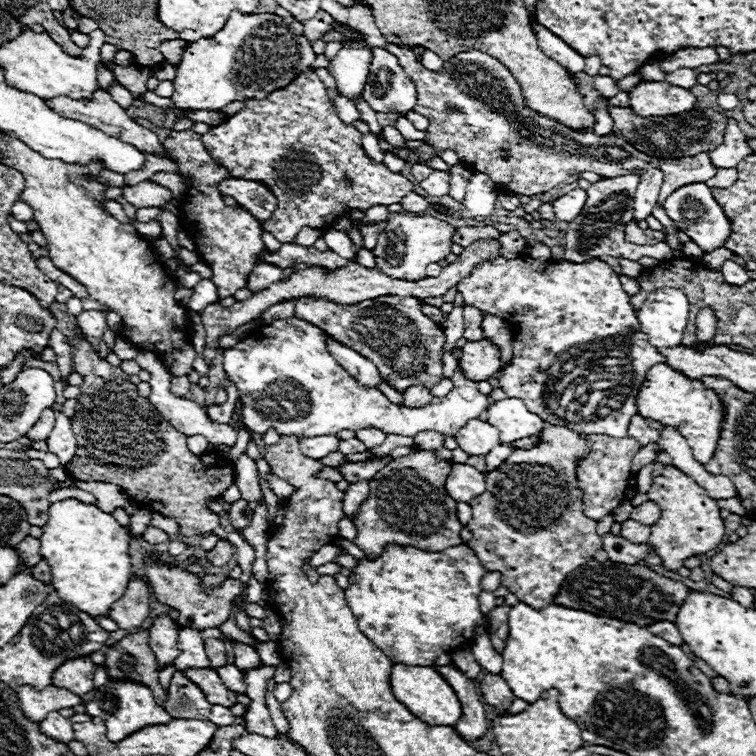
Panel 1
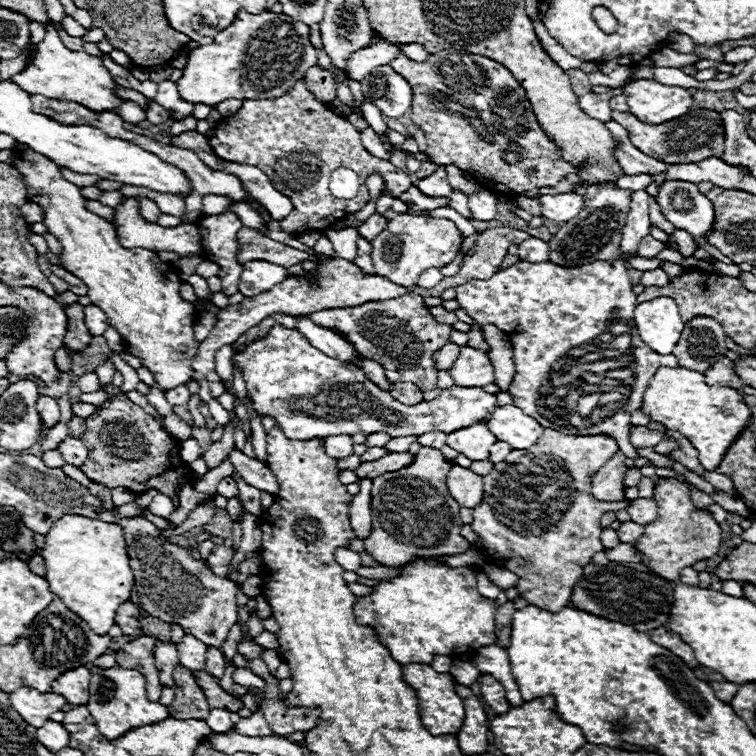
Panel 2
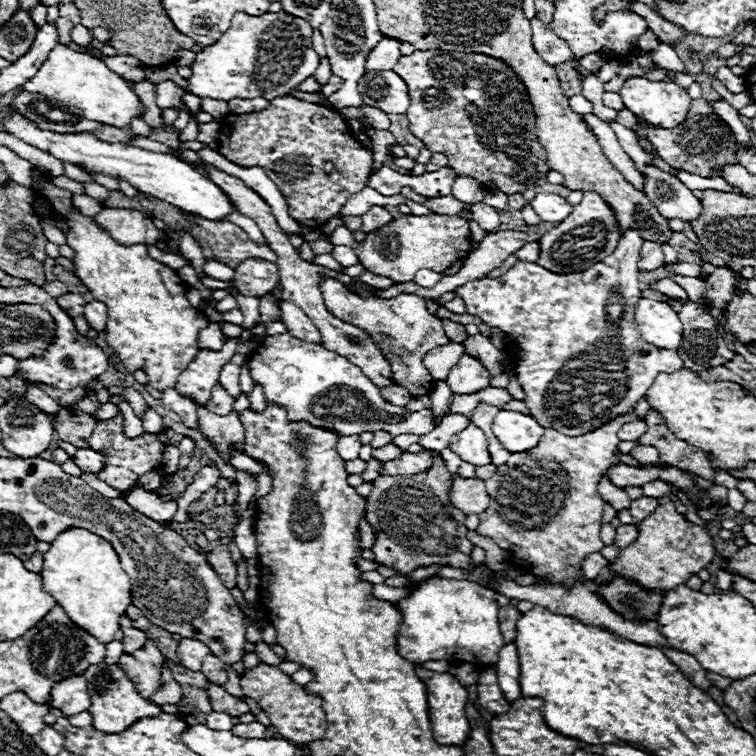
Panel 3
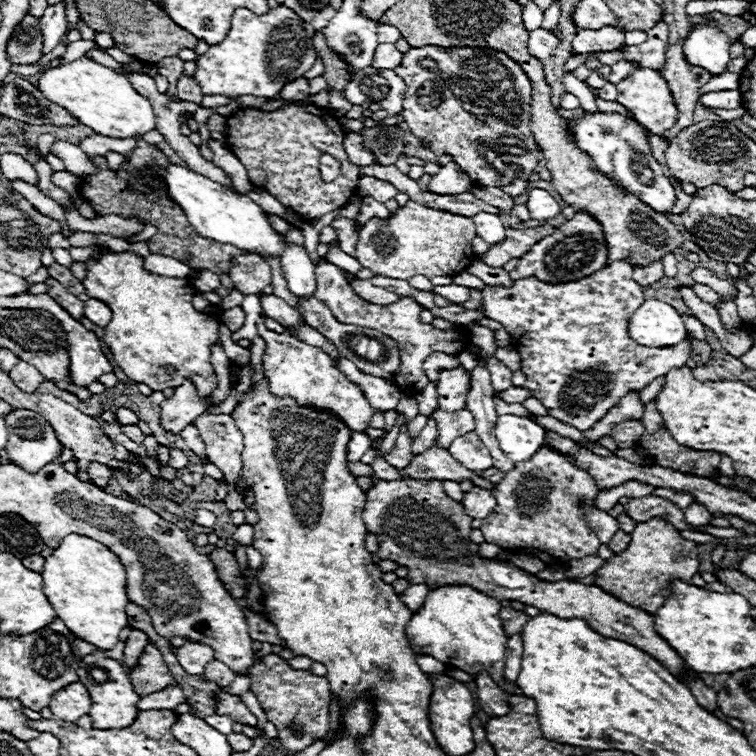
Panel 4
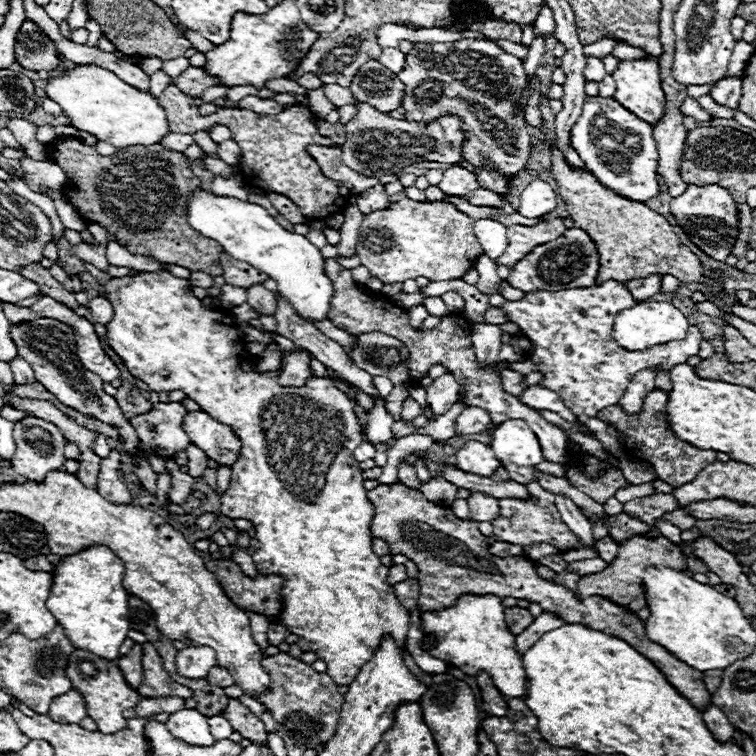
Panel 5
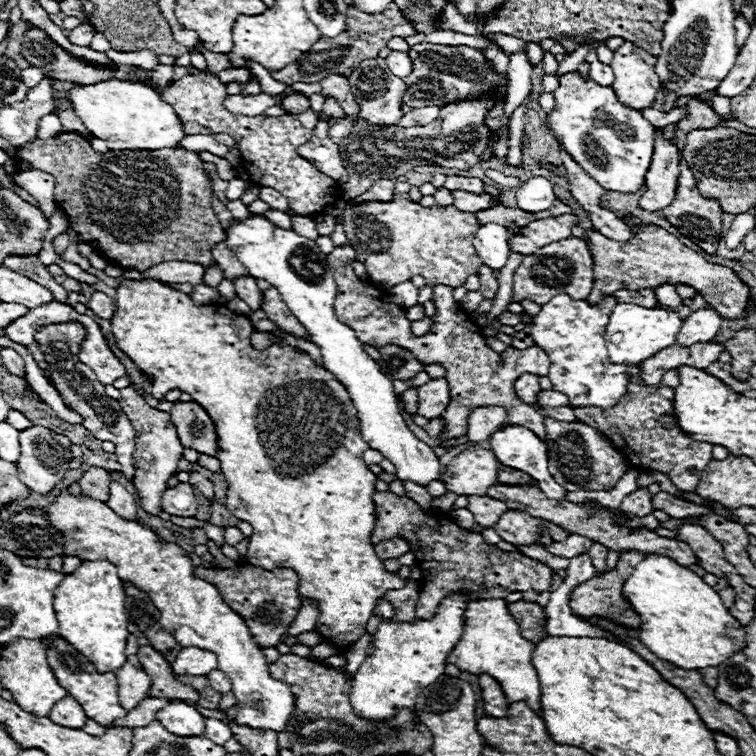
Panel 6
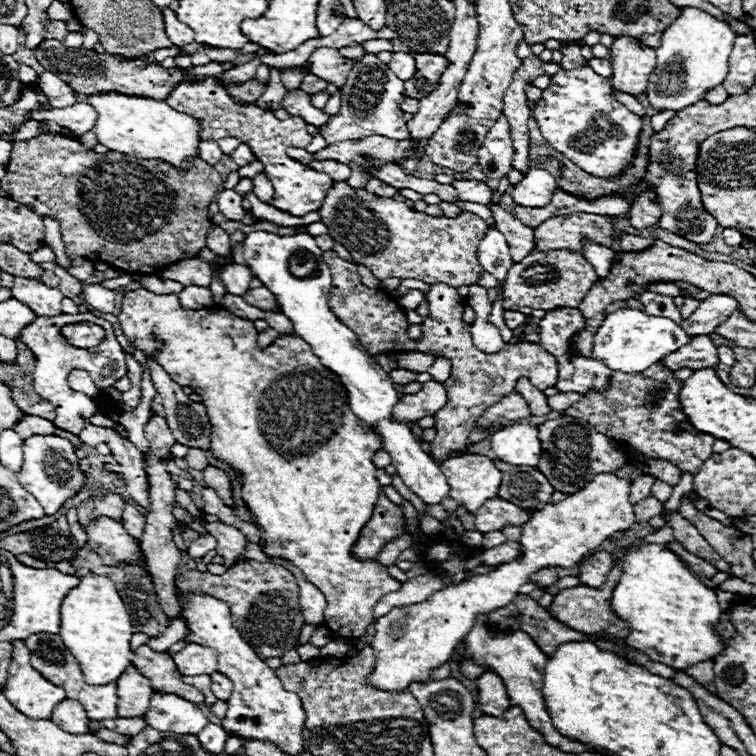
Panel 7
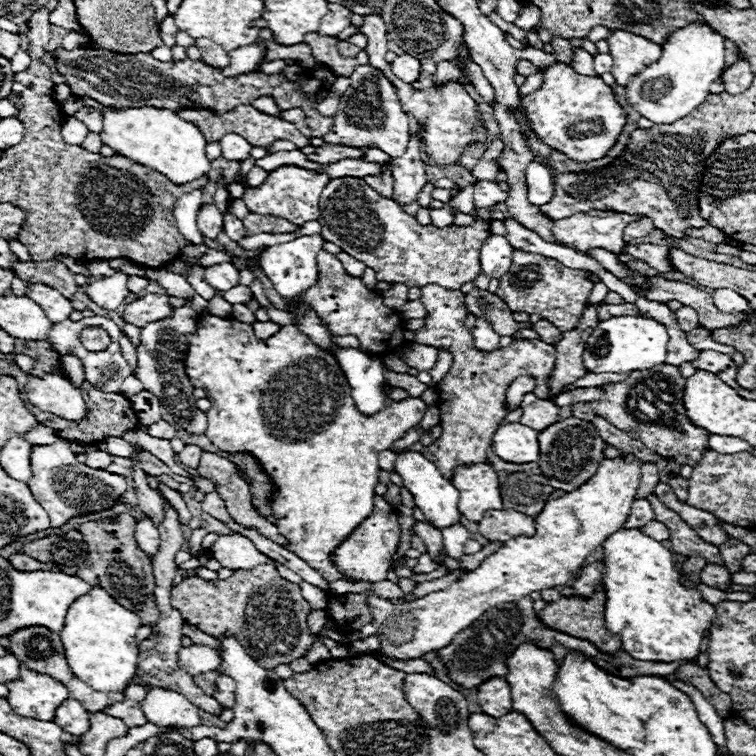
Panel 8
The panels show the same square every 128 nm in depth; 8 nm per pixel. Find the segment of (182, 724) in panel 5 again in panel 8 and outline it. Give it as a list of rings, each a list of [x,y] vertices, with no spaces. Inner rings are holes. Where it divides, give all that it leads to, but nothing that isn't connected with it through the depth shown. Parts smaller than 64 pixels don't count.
[[[150,688],[142,702],[142,710],[146,720],[160,728],[194,728],[202,724],[200,710],[194,704],[182,694],[164,688]]]

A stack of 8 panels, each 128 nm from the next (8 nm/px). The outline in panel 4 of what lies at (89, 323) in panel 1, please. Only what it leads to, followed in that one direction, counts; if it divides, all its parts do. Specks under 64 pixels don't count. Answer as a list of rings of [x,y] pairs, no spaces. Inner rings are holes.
[[[90,298],[90,300],[86,302],[84,316],[86,316],[90,322],[94,322],[96,326],[104,328],[104,326],[110,322],[112,312],[110,312],[110,308],[108,308],[104,302],[100,302],[100,300],[96,300],[96,298]]]

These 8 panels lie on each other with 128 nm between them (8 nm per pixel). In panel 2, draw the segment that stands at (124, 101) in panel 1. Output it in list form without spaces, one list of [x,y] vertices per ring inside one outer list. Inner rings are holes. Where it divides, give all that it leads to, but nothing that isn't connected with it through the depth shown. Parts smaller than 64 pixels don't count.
[[[126,100],[126,102],[120,106],[120,112],[118,112],[118,114],[122,114],[124,120],[126,120],[126,122],[132,122],[132,124],[136,124],[136,122],[140,122],[140,120],[146,118],[144,110],[142,110],[136,102],[132,102],[132,100]]]

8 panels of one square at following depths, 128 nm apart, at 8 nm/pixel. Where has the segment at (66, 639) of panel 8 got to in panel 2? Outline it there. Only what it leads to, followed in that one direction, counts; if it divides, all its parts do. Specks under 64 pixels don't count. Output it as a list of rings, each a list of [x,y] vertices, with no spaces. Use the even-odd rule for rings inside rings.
[[[64,514],[52,524],[38,554],[44,558],[46,580],[52,594],[58,596],[74,614],[82,616],[94,632],[106,634],[114,624],[116,608],[130,600],[134,584],[122,526],[92,520],[88,516]]]

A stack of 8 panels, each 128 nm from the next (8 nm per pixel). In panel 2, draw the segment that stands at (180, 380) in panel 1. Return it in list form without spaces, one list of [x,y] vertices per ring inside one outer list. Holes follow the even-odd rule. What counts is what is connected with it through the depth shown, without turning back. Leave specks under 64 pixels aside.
[[[186,384],[182,386],[176,386],[172,390],[166,390],[166,400],[172,404],[172,406],[178,406],[178,404],[186,404],[190,400],[190,392],[186,388]]]

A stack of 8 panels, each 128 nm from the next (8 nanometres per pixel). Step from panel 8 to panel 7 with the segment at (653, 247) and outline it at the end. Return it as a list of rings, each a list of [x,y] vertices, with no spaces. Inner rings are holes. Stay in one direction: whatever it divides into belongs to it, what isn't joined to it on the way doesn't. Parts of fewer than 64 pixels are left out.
[[[622,234],[620,236],[620,248],[622,250],[644,250],[644,248],[648,248],[650,242],[654,242],[654,240],[652,238],[634,236],[634,234]]]

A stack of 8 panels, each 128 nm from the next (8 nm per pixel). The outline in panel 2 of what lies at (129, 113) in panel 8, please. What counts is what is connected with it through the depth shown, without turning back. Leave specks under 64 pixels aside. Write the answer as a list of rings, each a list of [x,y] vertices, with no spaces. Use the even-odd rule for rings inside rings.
[[[48,28],[46,32],[48,34],[44,36],[42,42],[32,44],[32,46],[36,46],[36,56],[28,62],[28,66],[22,72],[12,76],[12,82],[16,82],[28,94],[42,94],[46,98],[78,102],[78,104],[82,104],[86,108],[92,108],[94,112],[118,110],[122,98],[118,98],[112,92],[114,80],[112,80],[110,72],[102,66],[100,58],[90,56],[86,52],[68,50],[62,44],[56,28]]]

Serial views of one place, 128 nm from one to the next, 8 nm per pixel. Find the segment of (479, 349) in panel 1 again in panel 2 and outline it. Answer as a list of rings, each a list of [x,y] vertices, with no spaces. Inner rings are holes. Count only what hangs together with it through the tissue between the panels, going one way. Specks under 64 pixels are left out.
[[[462,346],[450,374],[456,386],[486,386],[494,382],[494,366],[488,354],[470,346]]]

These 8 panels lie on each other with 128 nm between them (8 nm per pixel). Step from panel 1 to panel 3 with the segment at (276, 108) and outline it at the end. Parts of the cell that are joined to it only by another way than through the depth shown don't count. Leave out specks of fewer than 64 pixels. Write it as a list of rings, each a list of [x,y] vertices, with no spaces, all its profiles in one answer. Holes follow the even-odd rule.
[[[278,96],[270,100],[268,108],[262,112],[248,112],[248,114],[226,114],[220,120],[220,136],[218,136],[218,150],[234,164],[242,166],[262,166],[270,172],[268,174],[276,184],[278,190],[284,192],[290,204],[290,216],[308,228],[320,228],[330,218],[338,218],[346,198],[366,188],[366,180],[372,174],[372,150],[366,150],[352,134],[350,126],[346,124],[344,116],[328,106],[318,106],[312,102],[298,100],[294,96]],[[324,162],[332,162],[334,170],[330,174],[324,172]]]

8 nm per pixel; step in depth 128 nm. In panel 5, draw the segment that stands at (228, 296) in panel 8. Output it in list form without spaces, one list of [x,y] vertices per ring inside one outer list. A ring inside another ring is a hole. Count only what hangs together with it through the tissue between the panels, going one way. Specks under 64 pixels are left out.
[[[276,296],[276,300],[278,300],[278,310],[276,310],[274,318],[276,318],[276,322],[278,322],[278,330],[276,330],[276,332],[278,332],[280,336],[284,336],[284,338],[292,340],[296,346],[300,346],[300,348],[308,350],[308,352],[310,352],[316,360],[320,360],[326,368],[332,368],[334,372],[338,372],[346,382],[354,384],[354,386],[356,386],[356,388],[360,388],[364,394],[368,394],[368,396],[380,396],[378,388],[374,386],[374,376],[370,376],[368,372],[364,372],[362,368],[358,368],[352,360],[348,360],[346,350],[344,350],[338,342],[330,340],[330,338],[328,338],[328,336],[324,336],[318,328],[314,328],[310,322],[302,320],[300,316],[296,316],[294,308],[292,308],[290,304],[286,304],[286,300],[284,300],[284,298]]]

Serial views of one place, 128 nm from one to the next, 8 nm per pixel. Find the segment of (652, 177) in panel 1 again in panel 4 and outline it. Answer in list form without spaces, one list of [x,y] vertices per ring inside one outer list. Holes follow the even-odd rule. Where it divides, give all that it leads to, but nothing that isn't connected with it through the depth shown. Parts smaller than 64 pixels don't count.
[[[618,260],[574,282],[550,284],[530,276],[514,280],[512,286],[484,286],[480,290],[480,310],[484,316],[506,328],[512,336],[512,348],[522,358],[520,370],[528,376],[524,388],[528,388],[530,394],[542,402],[548,416],[570,424],[580,432],[592,428],[628,392],[642,390],[658,376],[666,376],[672,368],[682,368],[690,354],[688,340],[676,346],[652,348],[640,346],[628,336],[628,320],[644,300],[644,288],[632,280],[632,272],[634,268],[630,262]],[[450,284],[450,286],[434,286],[432,292],[438,294],[438,296],[448,298],[452,304],[466,302],[466,300],[468,300],[468,294],[470,294],[470,290],[468,290],[466,286],[458,286],[458,284]]]

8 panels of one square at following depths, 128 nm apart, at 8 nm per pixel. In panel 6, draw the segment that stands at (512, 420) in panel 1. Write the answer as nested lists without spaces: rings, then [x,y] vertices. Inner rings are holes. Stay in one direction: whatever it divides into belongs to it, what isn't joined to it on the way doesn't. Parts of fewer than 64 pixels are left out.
[[[510,424],[510,426],[502,426],[500,430],[496,430],[492,436],[490,436],[490,450],[494,452],[494,456],[500,460],[500,464],[504,466],[510,466],[514,470],[522,470],[530,476],[534,476],[538,482],[540,482],[540,488],[542,492],[548,496],[548,498],[554,498],[554,500],[564,500],[566,496],[566,490],[560,488],[550,472],[548,472],[548,450],[546,450],[546,444],[528,428],[524,426],[518,426],[518,424]]]

